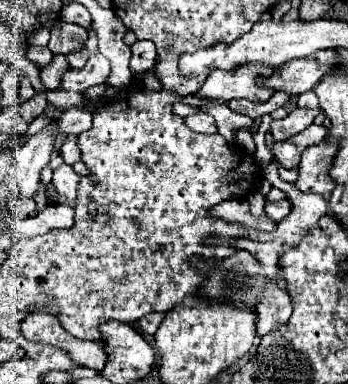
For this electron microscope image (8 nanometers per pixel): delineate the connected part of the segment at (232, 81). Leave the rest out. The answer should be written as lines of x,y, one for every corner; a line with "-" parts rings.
251,63
251,67
239,67
235,75
227,75
225,71
213,71
195,97
211,97
223,101
249,99
253,103
265,103
269,101
273,91
257,85
257,77
269,77
273,71
275,67
263,67
263,63

